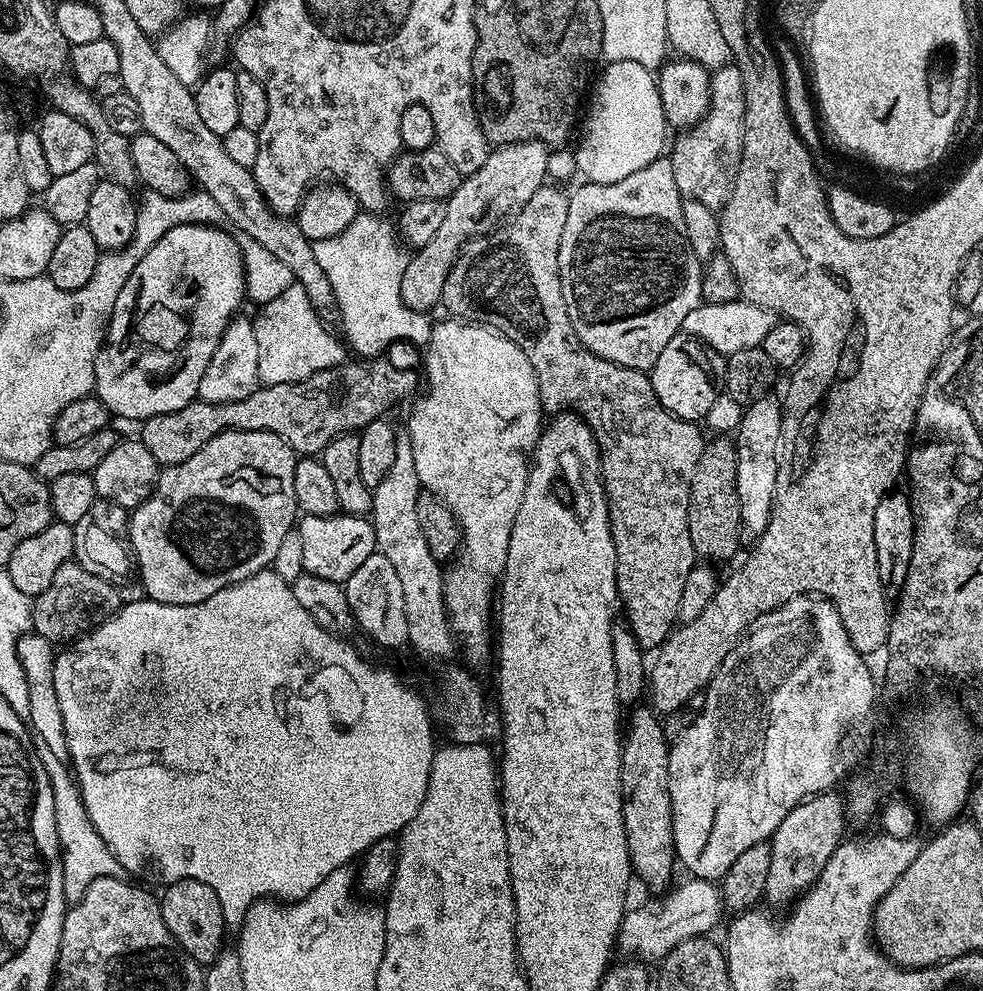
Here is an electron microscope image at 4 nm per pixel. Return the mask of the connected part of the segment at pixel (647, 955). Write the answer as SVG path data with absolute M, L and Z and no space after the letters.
M695 878L678 884L665 894L652 898L656 900L648 900L637 908L629 907L625 911L618 933L619 951L628 952L624 954L644 962L659 962L682 941L695 936L708 936L711 928L719 926L720 919L726 916L726 905L719 887L711 880Z

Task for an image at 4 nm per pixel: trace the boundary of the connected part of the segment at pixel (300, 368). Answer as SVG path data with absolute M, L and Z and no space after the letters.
M319 316L296 324L253 324L258 341L258 374L265 384L292 384L305 380L322 369L340 366L340 344L324 326Z

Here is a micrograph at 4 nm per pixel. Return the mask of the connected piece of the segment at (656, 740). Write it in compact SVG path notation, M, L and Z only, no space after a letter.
M636 706L631 709L631 712L632 717L629 720L627 717L626 720L626 735L623 737L620 753L620 789L628 853L632 859L632 871L638 880L641 880L646 887L653 888L653 893L660 894L673 883L672 871L678 868L670 802L670 758L668 757L670 741L668 735L664 733L661 717L651 707Z

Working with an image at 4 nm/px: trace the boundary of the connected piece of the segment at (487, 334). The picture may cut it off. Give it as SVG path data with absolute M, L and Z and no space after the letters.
M455 318L433 323L424 353L428 389L408 416L406 435L414 450L414 470L418 470L421 489L433 492L460 523L462 547L451 561L452 569L449 567L444 574L444 605L462 652L464 648L465 654L480 664L494 652L494 597L504 575L510 530L526 490L530 453L540 438L546 413L540 405L538 378L530 358L487 324Z

